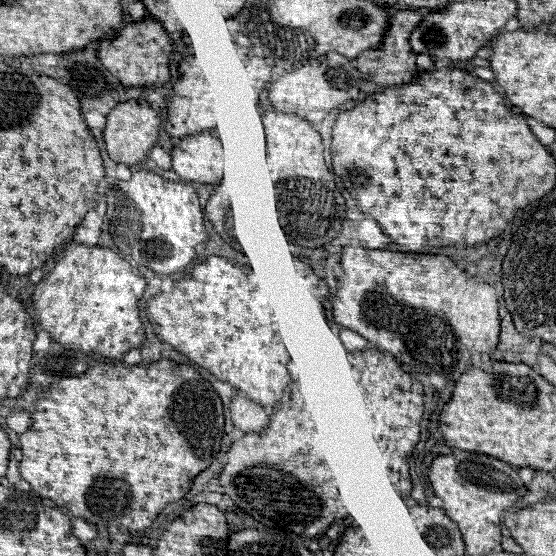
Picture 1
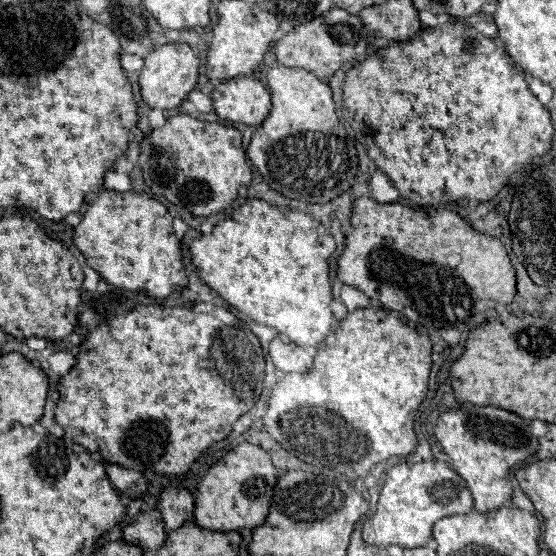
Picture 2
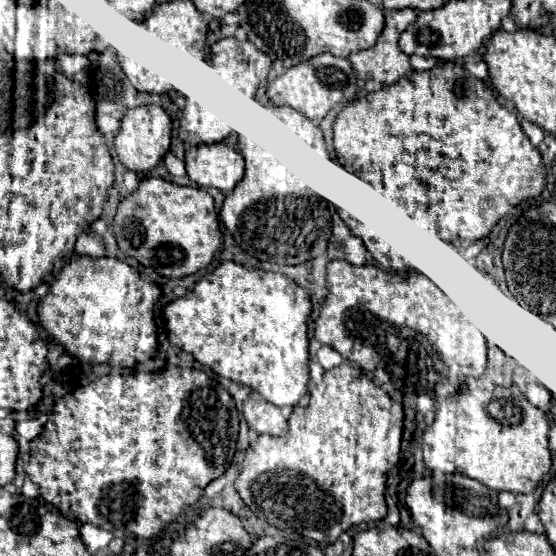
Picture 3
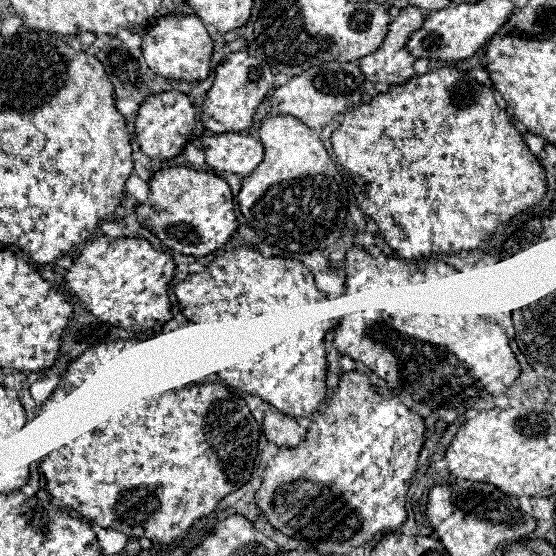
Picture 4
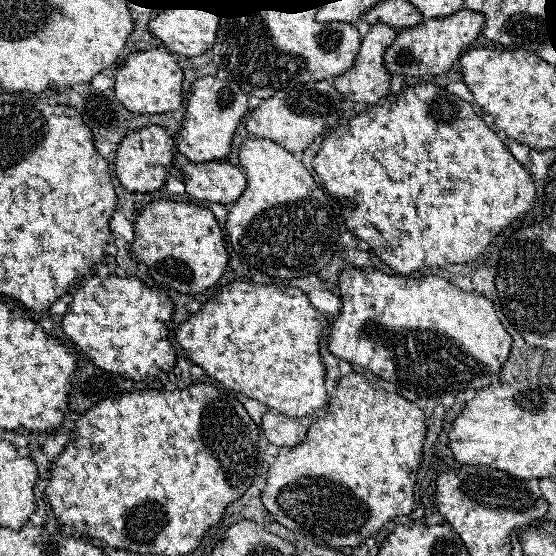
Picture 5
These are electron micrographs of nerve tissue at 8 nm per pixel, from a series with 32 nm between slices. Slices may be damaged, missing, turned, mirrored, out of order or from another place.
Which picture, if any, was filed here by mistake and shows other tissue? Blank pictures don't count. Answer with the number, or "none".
none

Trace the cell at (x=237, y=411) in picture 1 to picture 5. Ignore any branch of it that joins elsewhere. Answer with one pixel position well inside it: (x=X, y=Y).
(x=282, y=432)

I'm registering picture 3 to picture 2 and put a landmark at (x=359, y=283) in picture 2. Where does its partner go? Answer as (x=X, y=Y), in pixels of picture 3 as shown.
(x=333, y=342)

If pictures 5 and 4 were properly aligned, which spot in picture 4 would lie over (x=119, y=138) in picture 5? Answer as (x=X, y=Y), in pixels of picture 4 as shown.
(x=144, y=100)

